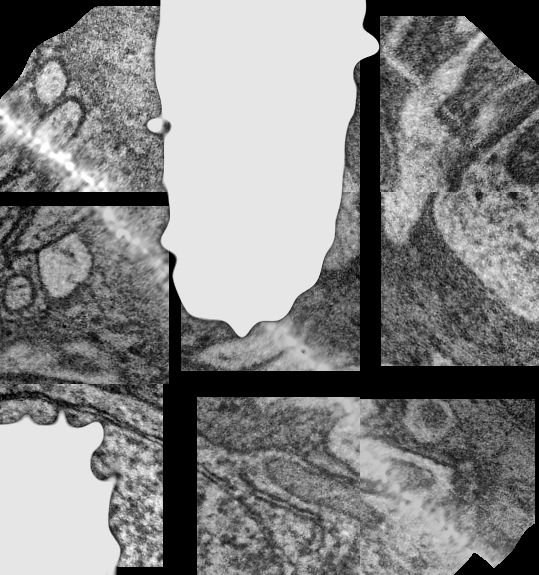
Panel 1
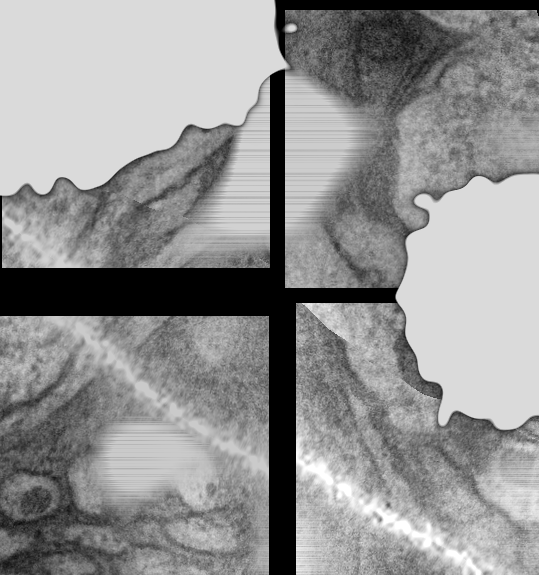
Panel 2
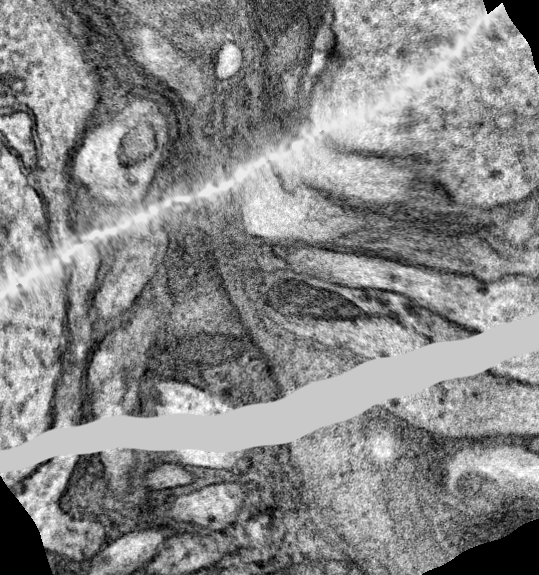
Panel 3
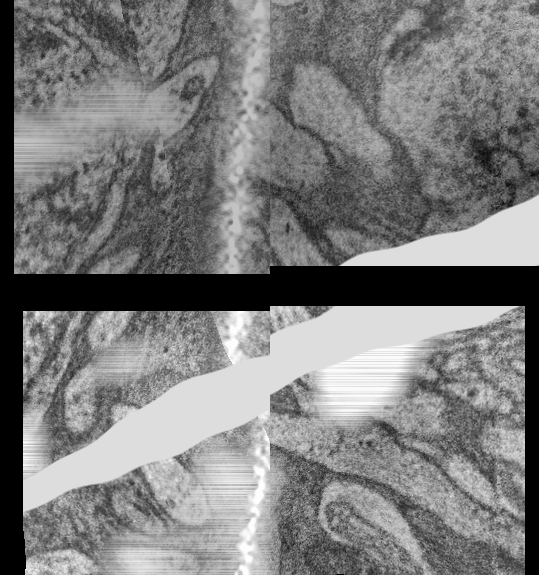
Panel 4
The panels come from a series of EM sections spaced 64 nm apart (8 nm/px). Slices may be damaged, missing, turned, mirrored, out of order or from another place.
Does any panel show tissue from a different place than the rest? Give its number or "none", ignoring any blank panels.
none

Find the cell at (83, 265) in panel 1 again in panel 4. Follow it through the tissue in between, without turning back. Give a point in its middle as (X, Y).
(178, 493)

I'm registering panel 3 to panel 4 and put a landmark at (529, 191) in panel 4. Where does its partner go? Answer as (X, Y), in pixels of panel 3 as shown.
(534, 133)

